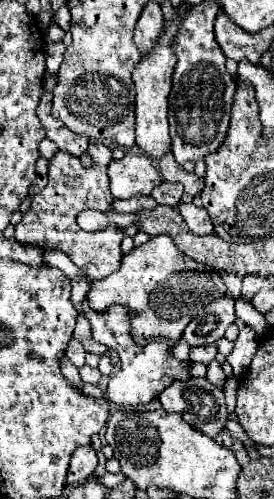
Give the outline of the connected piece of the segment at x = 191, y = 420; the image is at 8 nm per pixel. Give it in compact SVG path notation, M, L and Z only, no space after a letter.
M192 377L192 379L184 379L184 381L174 381L158 395L158 401L162 403L162 407L168 413L182 413L182 417L188 425L200 429L202 433L206 433L212 439L224 429L226 419L228 419L222 389L210 385L206 377Z

